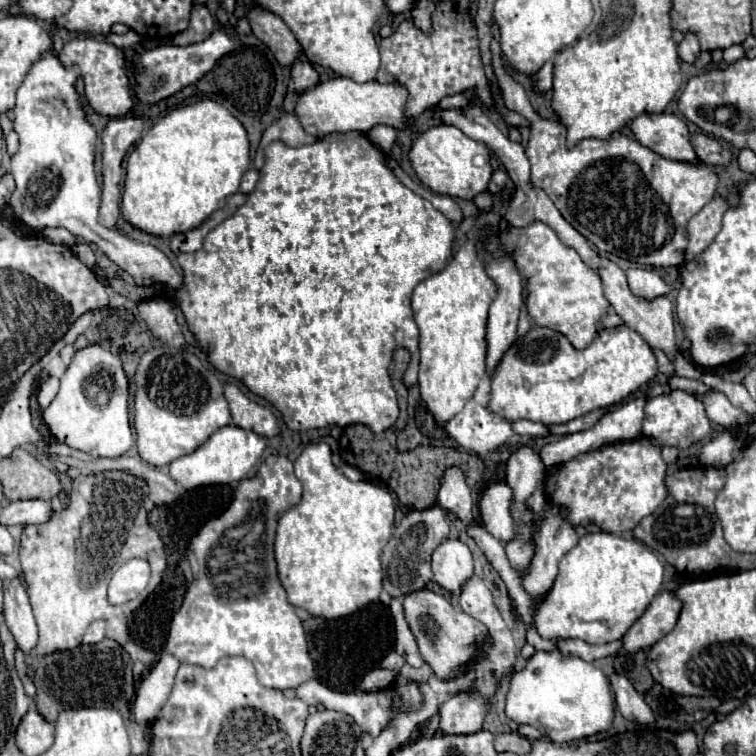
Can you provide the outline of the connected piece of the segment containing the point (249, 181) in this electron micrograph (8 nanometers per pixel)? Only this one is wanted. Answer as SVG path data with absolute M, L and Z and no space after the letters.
M249 169L245 175L243 175L243 179L241 179L241 185L239 185L239 193L251 193L253 191L253 187L255 187L255 183L257 183L257 179L259 179L259 171L255 171L255 169Z

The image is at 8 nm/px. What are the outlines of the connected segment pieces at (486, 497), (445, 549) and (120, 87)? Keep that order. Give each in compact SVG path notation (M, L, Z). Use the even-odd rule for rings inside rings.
M507 481L487 485L481 493L479 511L483 527L503 545L511 543L511 535L515 535L515 519L511 519L511 487L507 487Z
M445 539L433 553L435 581L453 595L463 591L463 583L473 575L473 557L459 539Z
M91 37L73 39L61 49L59 61L65 67L77 65L81 69L81 77L85 81L85 99L95 113L103 117L119 119L119 117L125 117L129 111L133 111L135 97L133 97L129 67L125 63L125 53L119 47Z

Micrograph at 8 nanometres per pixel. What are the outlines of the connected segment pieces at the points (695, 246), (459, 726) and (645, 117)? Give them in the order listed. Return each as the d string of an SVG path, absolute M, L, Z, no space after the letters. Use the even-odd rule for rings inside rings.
M715 197L711 203L707 203L691 221L689 221L689 247L685 251L685 257L691 259L693 255L701 253L713 237L721 229L721 219L725 211L731 207L731 203L725 197Z
M455 695L439 707L439 717L441 717L439 731L445 735L479 733L487 711L489 705L483 699L469 695Z
M643 113L629 123L631 133L643 147L675 159L675 161L697 161L695 151L689 143L687 122L677 115L667 113Z

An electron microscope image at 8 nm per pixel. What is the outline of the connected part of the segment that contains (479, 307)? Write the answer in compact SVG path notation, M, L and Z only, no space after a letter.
M467 241L461 245L457 253L451 259L451 263L431 275L429 279L421 281L413 291L413 317L421 331L419 335L419 349L421 349L421 365L419 365L419 391L421 399L429 407L429 411L435 415L437 423L447 423L451 417L455 417L463 405L473 397L479 381L485 375L485 323L487 323L487 311L497 295L495 281L483 271L483 257L477 253L477 247L473 241Z

